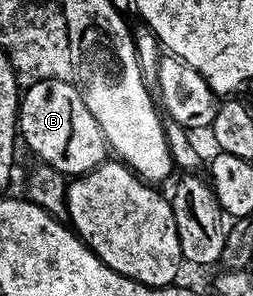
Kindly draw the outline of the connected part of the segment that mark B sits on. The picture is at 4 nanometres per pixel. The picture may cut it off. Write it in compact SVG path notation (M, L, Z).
M44 79L29 84L20 95L18 130L25 150L27 147L38 161L56 169L64 177L87 175L107 162L108 144L104 133L96 117L88 113L88 105L84 105L74 83Z

